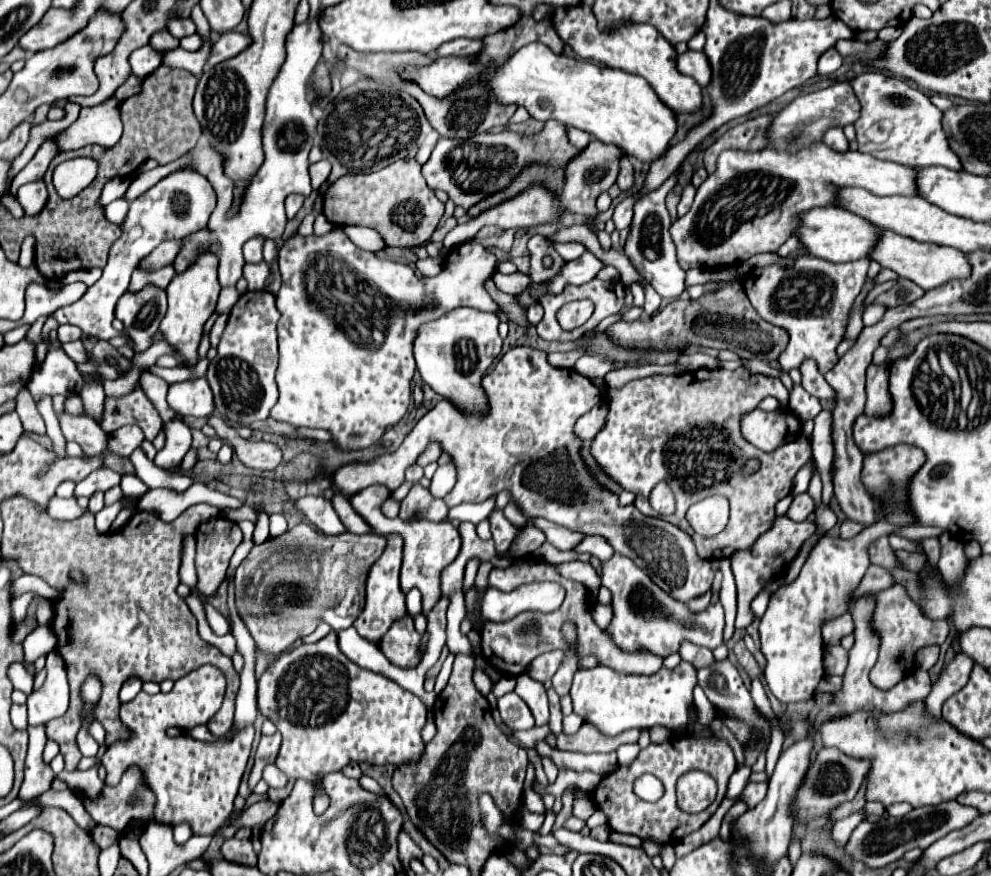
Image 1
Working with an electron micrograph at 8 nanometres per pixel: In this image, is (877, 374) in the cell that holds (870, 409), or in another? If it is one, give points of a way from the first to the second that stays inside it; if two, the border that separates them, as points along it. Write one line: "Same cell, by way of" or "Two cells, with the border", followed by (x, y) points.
Same cell, by way of (872, 392)

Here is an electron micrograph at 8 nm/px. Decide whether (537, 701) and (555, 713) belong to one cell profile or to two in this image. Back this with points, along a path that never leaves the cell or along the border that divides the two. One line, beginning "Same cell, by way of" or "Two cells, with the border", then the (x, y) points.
Two cells, with the border (547, 688), (547, 696), (549, 699), (550, 710), (550, 718), (548, 724)

